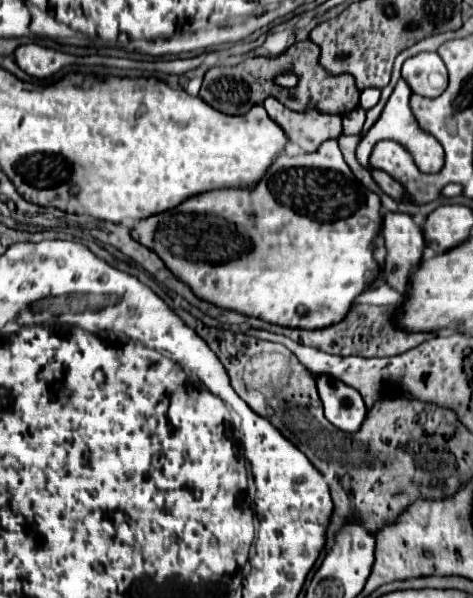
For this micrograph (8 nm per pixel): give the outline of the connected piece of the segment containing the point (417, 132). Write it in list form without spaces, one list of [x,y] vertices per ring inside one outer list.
[[[400,79],[398,85],[394,87],[394,93],[390,95],[390,99],[388,99],[388,103],[386,103],[386,107],[384,107],[380,119],[370,127],[370,131],[362,137],[360,145],[356,147],[356,159],[358,159],[358,163],[360,163],[362,167],[372,169],[372,165],[370,165],[370,153],[372,153],[372,149],[374,149],[374,145],[376,145],[378,141],[396,139],[397,142],[411,153],[414,163],[418,165],[420,171],[424,171],[424,173],[438,173],[441,170],[445,159],[444,149],[442,149],[442,145],[438,145],[438,141],[436,141],[434,137],[430,137],[430,135],[418,125],[418,121],[414,121],[414,113],[412,113],[412,109],[410,109],[410,97],[412,97],[412,91],[410,91],[408,83],[406,83],[404,79]]]

